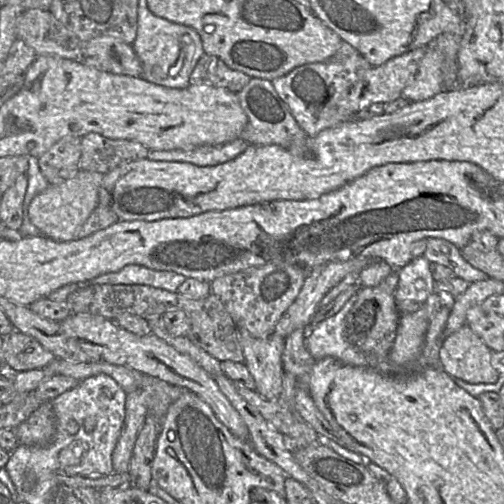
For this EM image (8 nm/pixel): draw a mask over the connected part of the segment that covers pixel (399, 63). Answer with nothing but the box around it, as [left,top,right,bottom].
[350,47,425,113]

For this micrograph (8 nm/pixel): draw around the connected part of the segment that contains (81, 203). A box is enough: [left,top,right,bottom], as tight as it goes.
[28,171,104,242]

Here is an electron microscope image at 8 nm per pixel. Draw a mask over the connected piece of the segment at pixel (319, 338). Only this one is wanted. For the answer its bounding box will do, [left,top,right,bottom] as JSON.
[306,296,378,367]

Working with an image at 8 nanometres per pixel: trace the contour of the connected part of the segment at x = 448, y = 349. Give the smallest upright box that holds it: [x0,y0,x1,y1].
[439,325,499,384]

